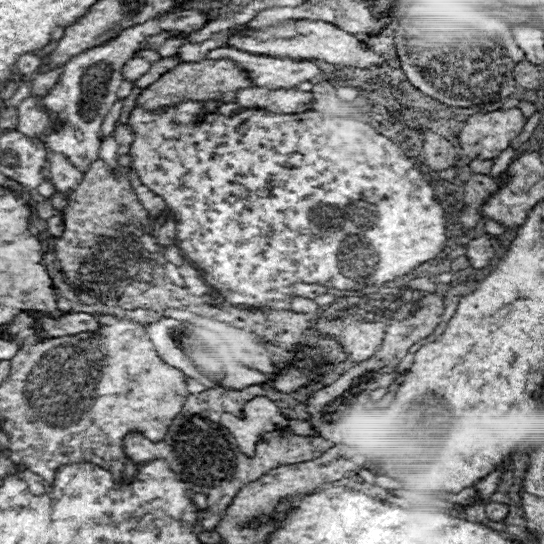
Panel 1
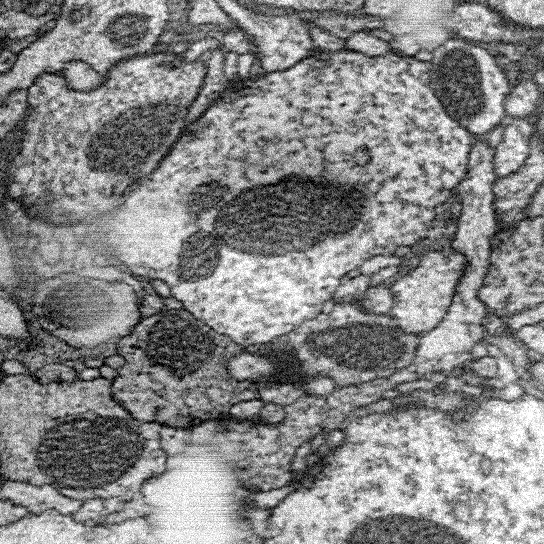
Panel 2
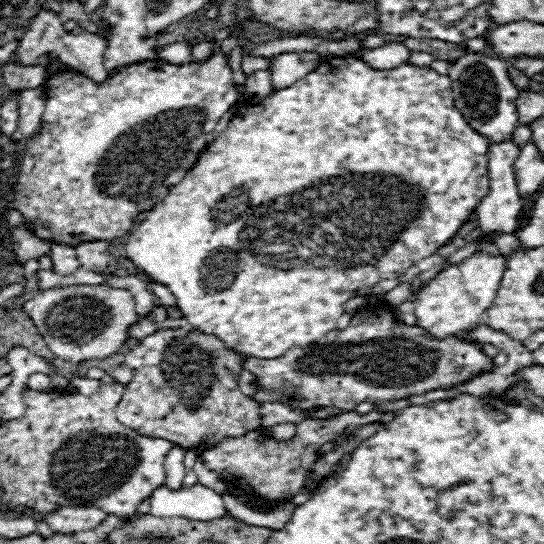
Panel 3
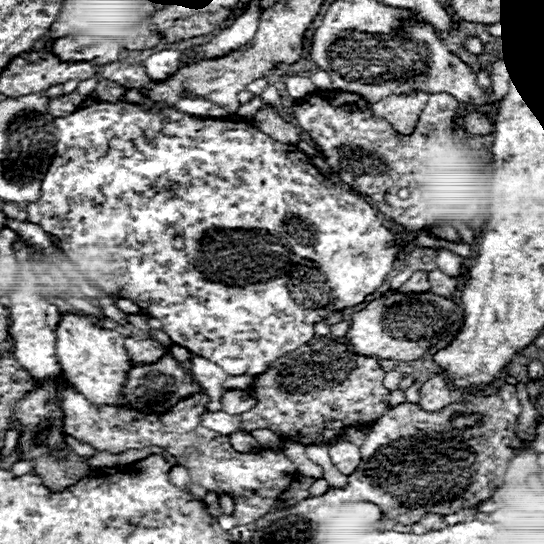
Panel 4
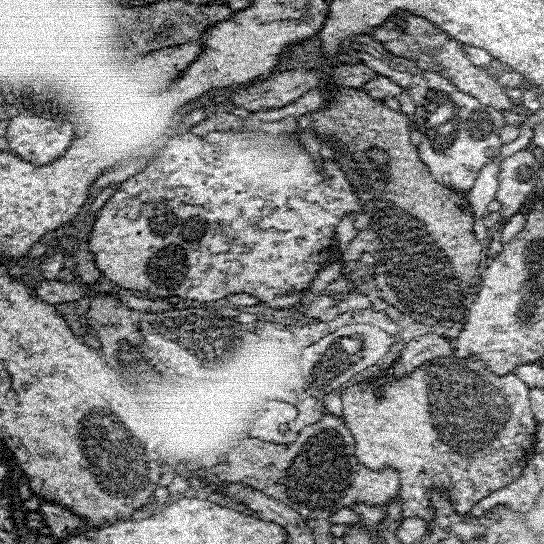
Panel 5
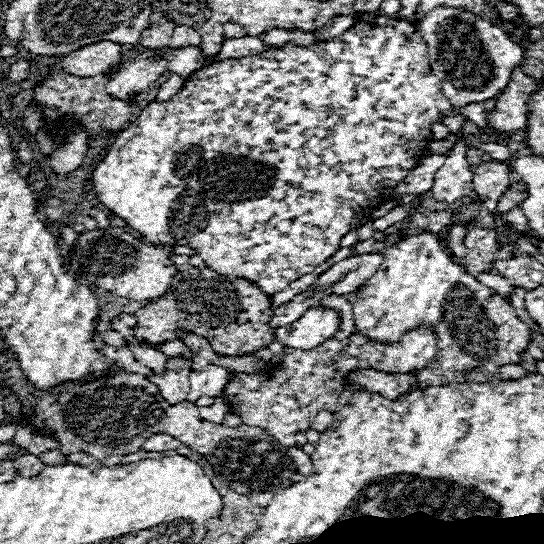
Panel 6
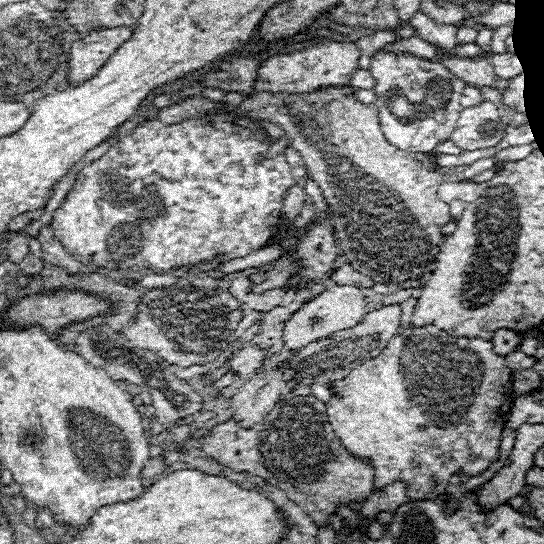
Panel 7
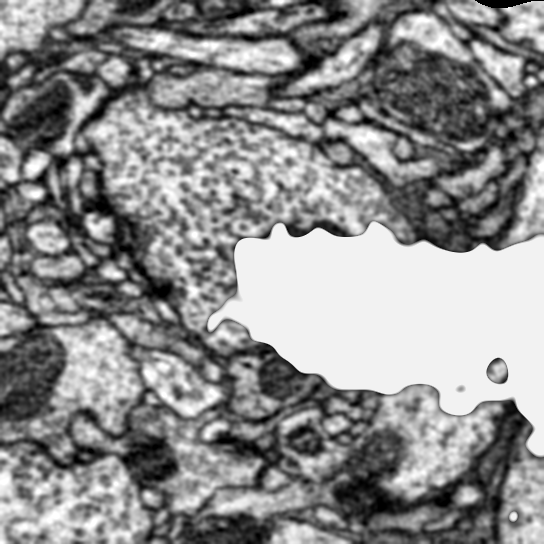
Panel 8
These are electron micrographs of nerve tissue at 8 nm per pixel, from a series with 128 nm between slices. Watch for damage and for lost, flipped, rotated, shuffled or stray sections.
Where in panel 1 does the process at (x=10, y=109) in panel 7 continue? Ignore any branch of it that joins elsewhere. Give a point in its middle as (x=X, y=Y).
(x=484, y=135)

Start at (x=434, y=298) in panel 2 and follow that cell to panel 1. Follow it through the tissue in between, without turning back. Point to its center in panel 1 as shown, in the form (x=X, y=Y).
(x=70, y=400)

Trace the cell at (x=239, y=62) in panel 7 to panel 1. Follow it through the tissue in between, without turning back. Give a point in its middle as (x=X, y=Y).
(x=267, y=73)

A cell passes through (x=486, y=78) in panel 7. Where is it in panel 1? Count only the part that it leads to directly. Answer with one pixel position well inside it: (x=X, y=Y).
(x=139, y=2)

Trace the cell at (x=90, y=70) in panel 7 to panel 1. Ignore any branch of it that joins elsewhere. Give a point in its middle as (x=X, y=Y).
(x=300, y=39)

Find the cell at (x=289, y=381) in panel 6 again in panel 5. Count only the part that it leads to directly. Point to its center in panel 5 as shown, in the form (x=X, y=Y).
(x=319, y=475)

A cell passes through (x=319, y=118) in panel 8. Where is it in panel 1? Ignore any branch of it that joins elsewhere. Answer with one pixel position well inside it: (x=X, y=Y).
(x=324, y=99)

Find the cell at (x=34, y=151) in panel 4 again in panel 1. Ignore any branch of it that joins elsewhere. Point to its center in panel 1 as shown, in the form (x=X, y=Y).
(x=31, y=120)

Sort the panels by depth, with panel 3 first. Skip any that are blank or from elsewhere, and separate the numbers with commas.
3, 2, 4, 6, 8, 1, 5, 7

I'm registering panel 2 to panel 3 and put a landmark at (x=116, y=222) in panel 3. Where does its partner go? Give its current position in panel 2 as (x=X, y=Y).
(x=98, y=208)

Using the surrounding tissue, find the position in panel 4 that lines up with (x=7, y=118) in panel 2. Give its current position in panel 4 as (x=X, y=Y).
(x=482, y=125)

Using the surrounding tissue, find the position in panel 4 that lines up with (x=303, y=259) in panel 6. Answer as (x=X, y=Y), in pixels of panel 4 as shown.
(x=202, y=343)

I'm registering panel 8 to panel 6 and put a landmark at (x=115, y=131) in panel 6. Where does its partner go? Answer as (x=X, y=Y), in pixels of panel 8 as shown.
(x=397, y=212)

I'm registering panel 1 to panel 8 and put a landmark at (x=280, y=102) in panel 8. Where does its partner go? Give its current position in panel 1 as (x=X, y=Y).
(x=296, y=78)

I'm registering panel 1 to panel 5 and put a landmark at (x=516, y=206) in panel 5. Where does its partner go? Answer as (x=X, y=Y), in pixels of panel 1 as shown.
(x=12, y=190)

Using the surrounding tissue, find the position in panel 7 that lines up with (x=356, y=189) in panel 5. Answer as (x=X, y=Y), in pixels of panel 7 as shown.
(x=314, y=155)

